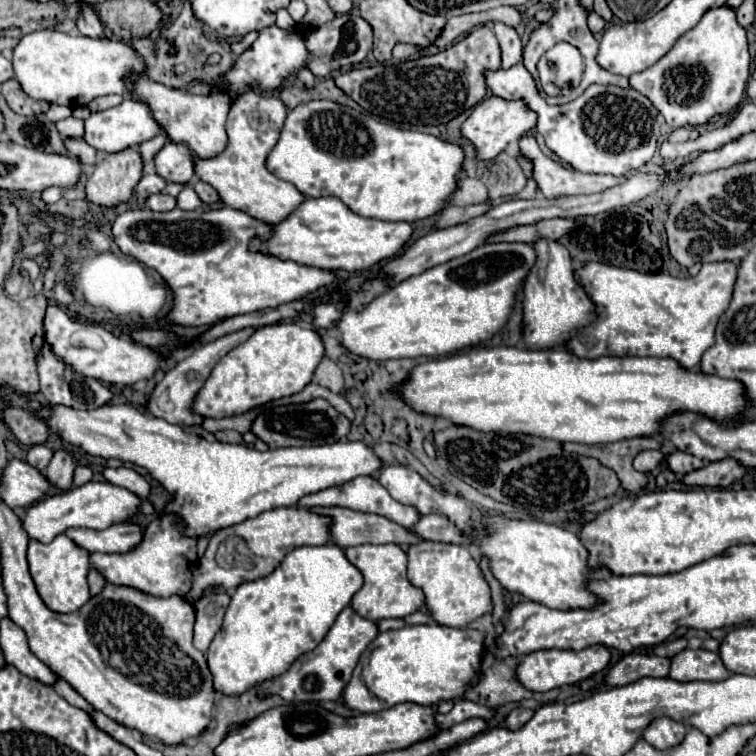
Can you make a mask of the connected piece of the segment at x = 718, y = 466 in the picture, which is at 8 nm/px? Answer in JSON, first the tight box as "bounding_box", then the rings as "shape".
{"bounding_box":[684,460,748,486],"shape":[[[718,460],[710,462],[708,466],[690,472],[684,476],[684,484],[688,486],[730,486],[732,482],[744,478],[748,474],[748,468],[742,464],[736,464],[736,460]]]}

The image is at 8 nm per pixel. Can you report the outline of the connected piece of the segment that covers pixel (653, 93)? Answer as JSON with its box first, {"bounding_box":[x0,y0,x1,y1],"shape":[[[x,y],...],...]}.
{"bounding_box":[630,4,750,126],"shape":[[[724,4],[710,8],[656,64],[632,74],[630,86],[652,100],[668,126],[702,126],[712,116],[726,114],[742,102],[750,62],[746,30],[736,22],[736,10]]]}

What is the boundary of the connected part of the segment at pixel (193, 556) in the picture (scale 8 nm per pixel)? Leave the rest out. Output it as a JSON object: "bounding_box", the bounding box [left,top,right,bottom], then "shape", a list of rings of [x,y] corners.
{"bounding_box":[90,514,198,596],"shape":[[[162,514],[162,518],[154,518],[148,526],[148,536],[132,548],[132,552],[124,554],[102,554],[92,552],[90,564],[110,582],[120,586],[132,586],[140,592],[148,592],[152,596],[186,596],[192,588],[192,564],[198,560],[196,544],[198,538],[190,538],[182,532],[182,518],[174,514]]]}

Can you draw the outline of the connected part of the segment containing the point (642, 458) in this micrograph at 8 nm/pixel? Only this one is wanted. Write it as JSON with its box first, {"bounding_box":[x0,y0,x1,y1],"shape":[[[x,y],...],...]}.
{"bounding_box":[634,450,664,472],"shape":[[[644,450],[634,458],[634,468],[638,472],[652,472],[660,464],[662,458],[664,454],[660,450]]]}

